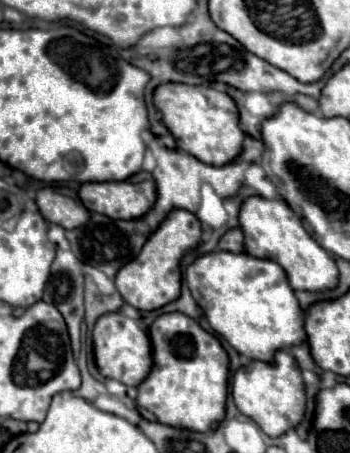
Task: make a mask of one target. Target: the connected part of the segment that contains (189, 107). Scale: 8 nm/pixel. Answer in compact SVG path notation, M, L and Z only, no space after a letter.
M165 82L155 88L153 104L163 114L163 124L177 142L177 148L213 166L223 166L239 156L243 148L243 132L239 128L237 106L229 94L211 86L189 86Z

